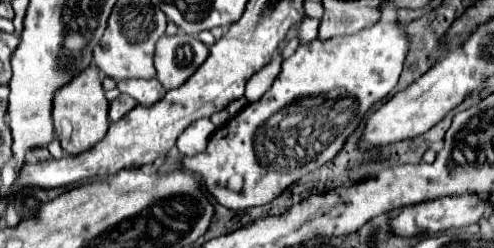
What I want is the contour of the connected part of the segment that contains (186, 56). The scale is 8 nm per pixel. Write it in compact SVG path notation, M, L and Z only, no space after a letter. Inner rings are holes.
M163 35L155 49L157 79L165 89L181 87L207 59L209 49L193 35Z

